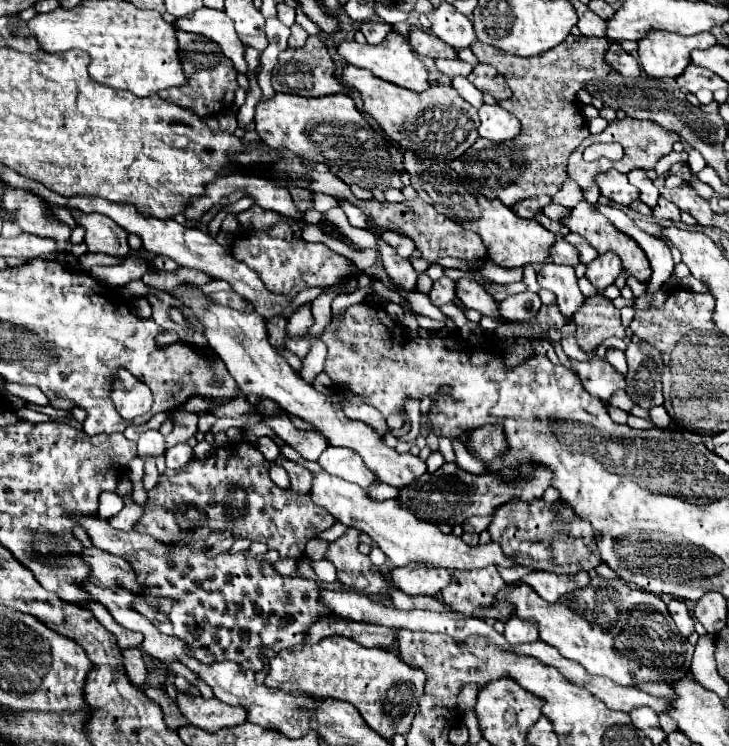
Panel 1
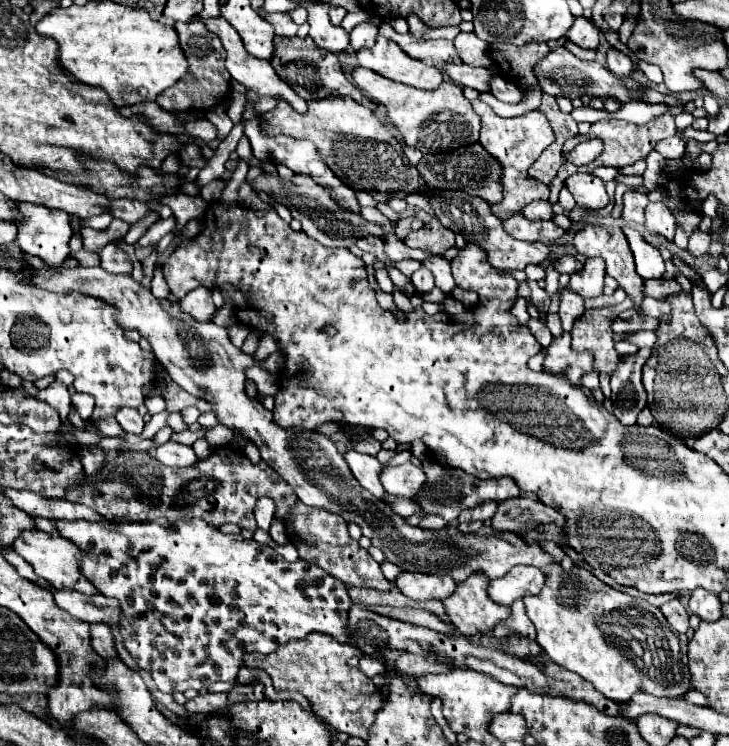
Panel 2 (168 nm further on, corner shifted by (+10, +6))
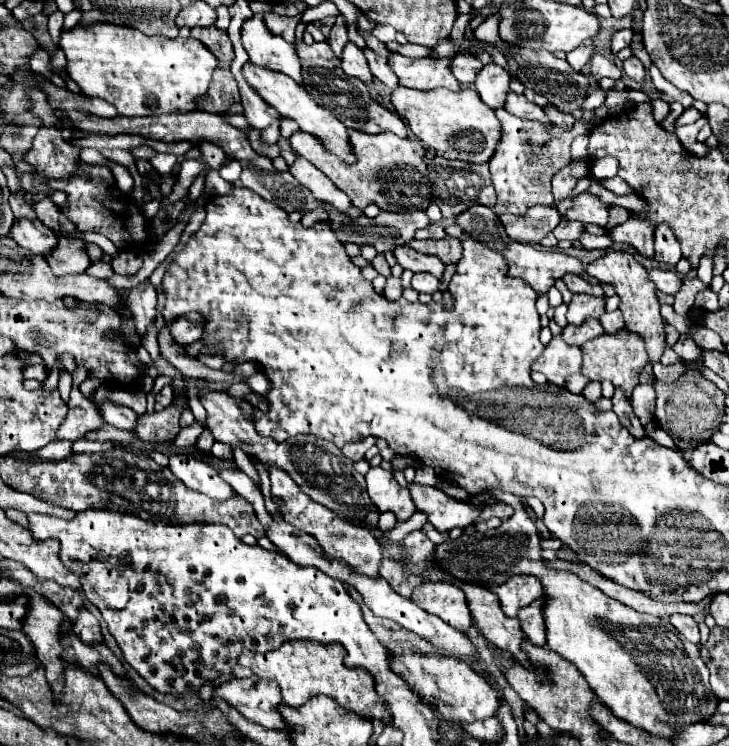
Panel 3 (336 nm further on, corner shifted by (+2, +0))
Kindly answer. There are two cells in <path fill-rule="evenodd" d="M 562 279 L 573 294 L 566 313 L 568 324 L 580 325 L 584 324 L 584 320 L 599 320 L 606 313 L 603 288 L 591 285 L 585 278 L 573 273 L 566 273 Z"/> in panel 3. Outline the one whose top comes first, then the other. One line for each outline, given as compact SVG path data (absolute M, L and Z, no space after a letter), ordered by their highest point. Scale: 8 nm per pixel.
M566 273L562 279L565 285L567 285L567 289L569 289L572 294L588 293L589 295L594 296L604 296L603 288L591 285L591 283L587 282L587 280L583 277L576 276L573 273Z
M574 293L568 305L566 319L568 324L584 324L584 320L599 320L605 311L605 296L594 296L588 293Z

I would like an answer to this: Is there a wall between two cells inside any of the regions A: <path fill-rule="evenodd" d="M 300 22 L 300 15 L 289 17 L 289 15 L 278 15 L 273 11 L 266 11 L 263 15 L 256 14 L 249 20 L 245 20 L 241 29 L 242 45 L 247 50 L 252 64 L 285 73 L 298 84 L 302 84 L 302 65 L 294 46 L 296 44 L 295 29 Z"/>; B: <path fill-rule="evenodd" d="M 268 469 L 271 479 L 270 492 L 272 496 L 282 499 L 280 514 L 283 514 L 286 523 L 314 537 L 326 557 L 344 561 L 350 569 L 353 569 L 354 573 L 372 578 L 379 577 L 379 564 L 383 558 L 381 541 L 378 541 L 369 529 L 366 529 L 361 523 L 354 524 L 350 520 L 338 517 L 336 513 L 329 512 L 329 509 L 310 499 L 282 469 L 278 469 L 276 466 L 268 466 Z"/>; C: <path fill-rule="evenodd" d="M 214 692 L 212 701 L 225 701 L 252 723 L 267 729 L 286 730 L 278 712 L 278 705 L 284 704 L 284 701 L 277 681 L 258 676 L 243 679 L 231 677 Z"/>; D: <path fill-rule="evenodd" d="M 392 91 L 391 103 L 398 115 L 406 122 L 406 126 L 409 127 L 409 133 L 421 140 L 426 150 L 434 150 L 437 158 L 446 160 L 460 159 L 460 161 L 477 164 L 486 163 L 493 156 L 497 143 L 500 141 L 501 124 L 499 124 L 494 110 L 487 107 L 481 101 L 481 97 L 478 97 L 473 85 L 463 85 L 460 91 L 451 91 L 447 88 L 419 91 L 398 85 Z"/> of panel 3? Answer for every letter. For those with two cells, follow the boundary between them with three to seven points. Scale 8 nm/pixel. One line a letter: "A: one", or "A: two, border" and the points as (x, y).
A: two, border (263, 15), (264, 23), (273, 33), (282, 36), (293, 44)
B: one
C: one
D: one

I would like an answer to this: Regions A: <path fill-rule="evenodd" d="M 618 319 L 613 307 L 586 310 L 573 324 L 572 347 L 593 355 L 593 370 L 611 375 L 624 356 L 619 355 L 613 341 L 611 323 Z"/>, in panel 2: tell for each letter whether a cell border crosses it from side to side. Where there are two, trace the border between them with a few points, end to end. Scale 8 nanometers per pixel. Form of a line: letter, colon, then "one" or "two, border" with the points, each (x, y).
A: one

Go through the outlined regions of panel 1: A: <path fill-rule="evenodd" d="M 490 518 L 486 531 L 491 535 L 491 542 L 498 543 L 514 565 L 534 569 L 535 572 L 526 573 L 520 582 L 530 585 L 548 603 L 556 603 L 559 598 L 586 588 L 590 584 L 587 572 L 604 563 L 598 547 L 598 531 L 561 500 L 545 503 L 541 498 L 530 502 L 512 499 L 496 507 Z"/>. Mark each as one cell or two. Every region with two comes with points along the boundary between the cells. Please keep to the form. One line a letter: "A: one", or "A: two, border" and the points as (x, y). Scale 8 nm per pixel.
A: two, border (588, 571), (581, 569), (574, 574), (544, 570), (537, 570), (535, 572)

